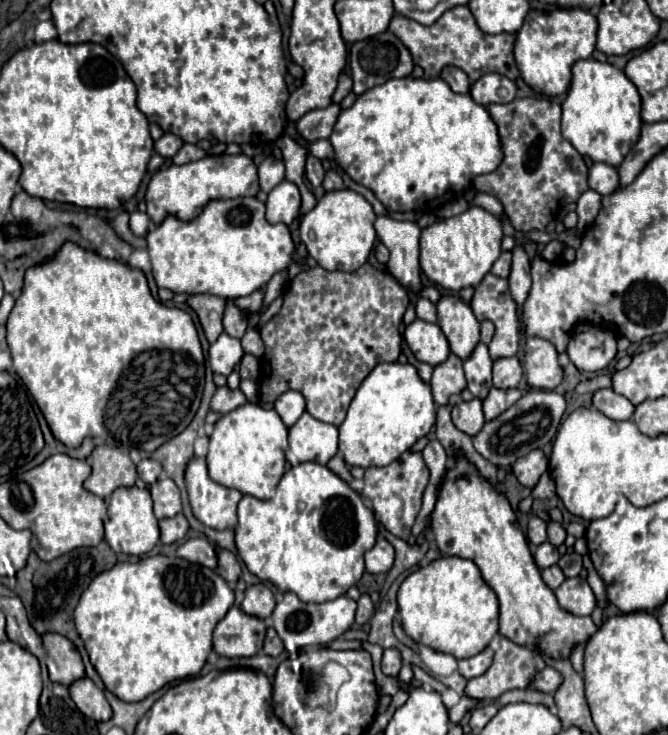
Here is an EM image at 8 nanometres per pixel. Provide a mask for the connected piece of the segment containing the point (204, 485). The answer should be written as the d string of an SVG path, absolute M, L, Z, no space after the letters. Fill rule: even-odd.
M192 458L184 472L188 498L194 516L210 528L234 528L236 506L242 498L238 490L216 484L208 476L206 458Z

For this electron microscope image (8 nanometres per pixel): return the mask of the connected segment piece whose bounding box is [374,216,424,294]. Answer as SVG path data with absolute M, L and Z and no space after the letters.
M378 216L374 224L378 238L390 250L388 272L412 294L422 292L420 266L418 266L418 238L420 228L416 222L398 222L388 216Z

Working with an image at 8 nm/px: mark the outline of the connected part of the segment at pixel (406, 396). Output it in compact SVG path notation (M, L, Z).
M378 364L358 388L346 420L340 426L340 452L348 466L388 466L414 442L426 436L436 422L430 386L418 378L410 364Z

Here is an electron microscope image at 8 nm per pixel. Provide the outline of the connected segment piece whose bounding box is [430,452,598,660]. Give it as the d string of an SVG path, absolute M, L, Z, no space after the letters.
M464 452L454 456L454 466L446 468L440 480L430 532L442 554L476 562L500 602L500 636L520 646L540 648L554 660L568 660L574 646L584 644L598 630L590 616L574 616L558 606L556 594L540 576L508 498L480 476Z

